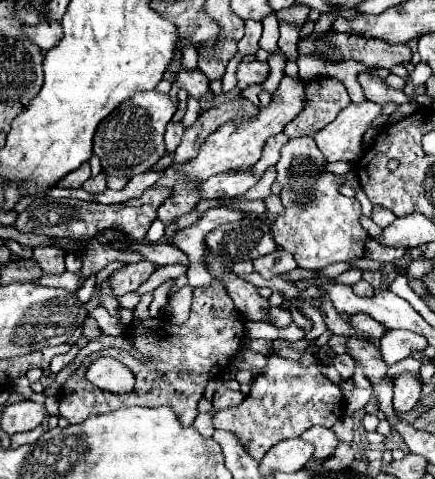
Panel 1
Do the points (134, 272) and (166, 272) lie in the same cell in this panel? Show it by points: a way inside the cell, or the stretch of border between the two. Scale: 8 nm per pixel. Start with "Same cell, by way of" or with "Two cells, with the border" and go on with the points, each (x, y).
Two cells, with the border (136, 291), (155, 272), (156, 266)

